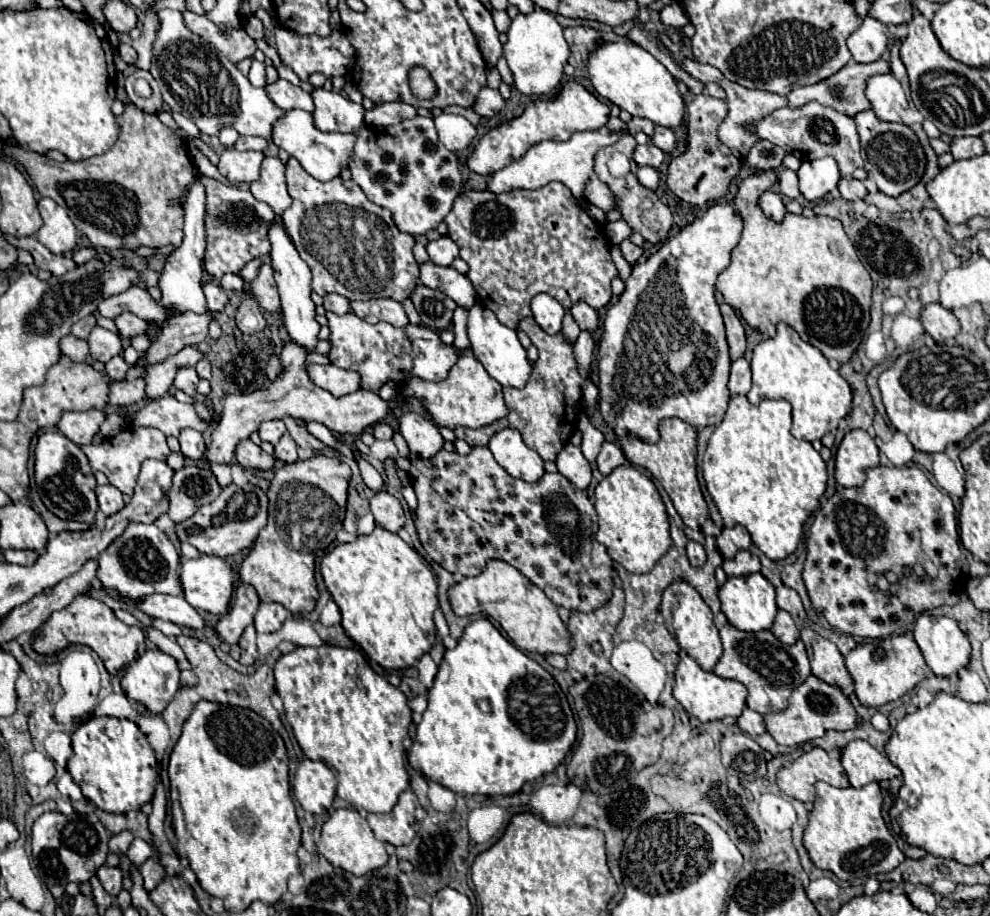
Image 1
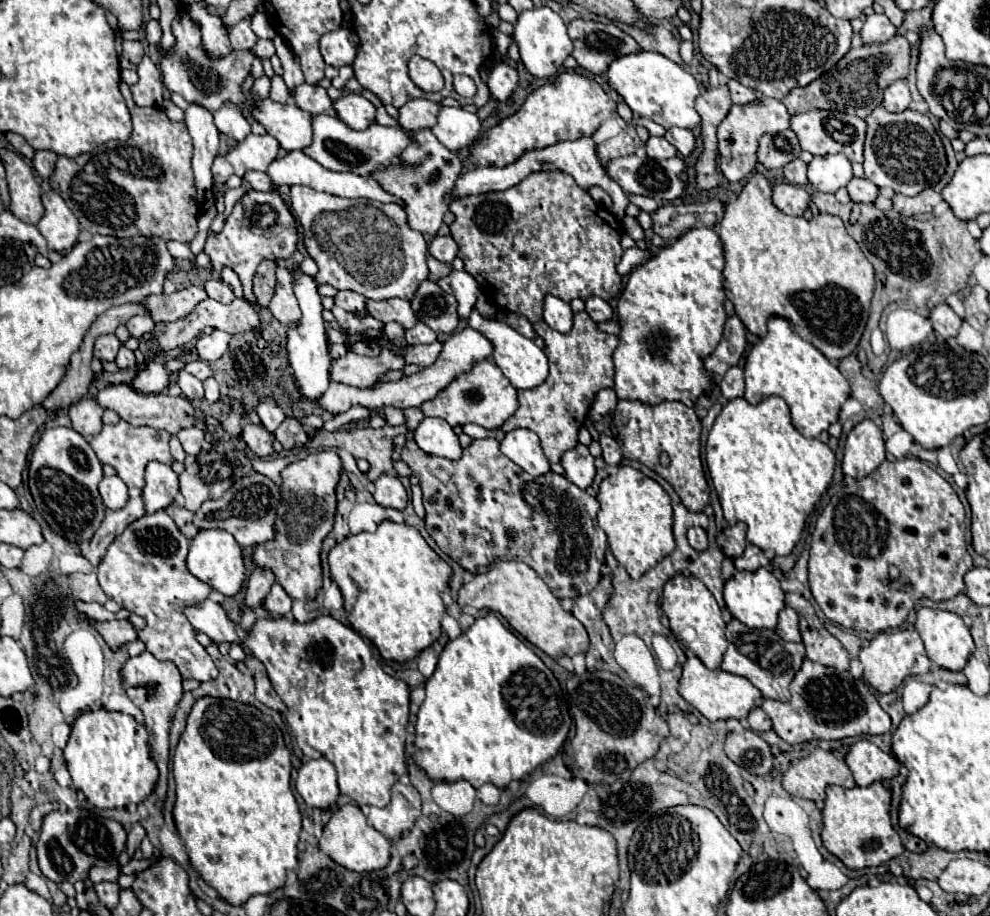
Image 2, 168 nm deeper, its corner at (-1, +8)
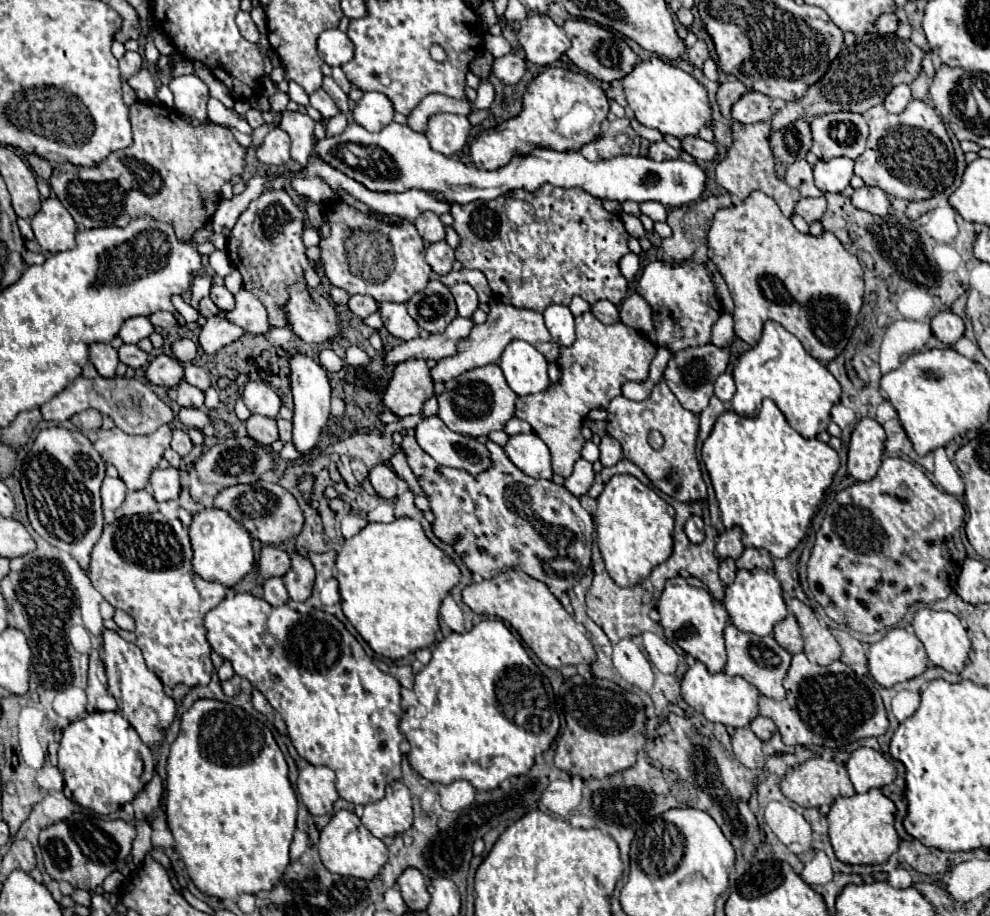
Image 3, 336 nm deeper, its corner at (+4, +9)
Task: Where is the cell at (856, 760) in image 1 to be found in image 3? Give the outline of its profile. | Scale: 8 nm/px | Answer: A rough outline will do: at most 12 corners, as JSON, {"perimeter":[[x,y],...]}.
{"perimeter":[[872,748],[852,752],[846,768],[858,794],[896,778]]}

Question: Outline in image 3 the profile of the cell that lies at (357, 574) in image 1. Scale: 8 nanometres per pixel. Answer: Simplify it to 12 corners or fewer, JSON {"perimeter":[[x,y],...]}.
{"perimeter":[[414,518],[336,568],[344,616],[392,660],[434,644],[456,562]]}

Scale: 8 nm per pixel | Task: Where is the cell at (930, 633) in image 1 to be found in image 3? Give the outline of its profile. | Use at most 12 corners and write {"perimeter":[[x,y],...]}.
{"perimeter":[[922,608],[912,628],[936,666],[964,670],[970,638],[952,612]]}

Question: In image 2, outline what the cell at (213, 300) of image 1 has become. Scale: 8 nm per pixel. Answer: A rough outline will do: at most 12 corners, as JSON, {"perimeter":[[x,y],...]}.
{"perimeter":[[209,279],[205,291],[219,303],[235,299],[231,287],[221,279]]}

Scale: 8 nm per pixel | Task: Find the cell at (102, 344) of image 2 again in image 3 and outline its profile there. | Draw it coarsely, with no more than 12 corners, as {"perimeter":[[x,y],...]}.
{"perimeter":[[92,344],[90,362],[100,376],[116,376],[118,352],[110,344]]}

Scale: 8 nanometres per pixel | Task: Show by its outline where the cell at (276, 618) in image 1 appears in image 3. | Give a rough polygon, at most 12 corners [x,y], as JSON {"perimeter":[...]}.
{"perimeter":[[280,576],[264,582],[264,600],[272,606],[288,602]]}

